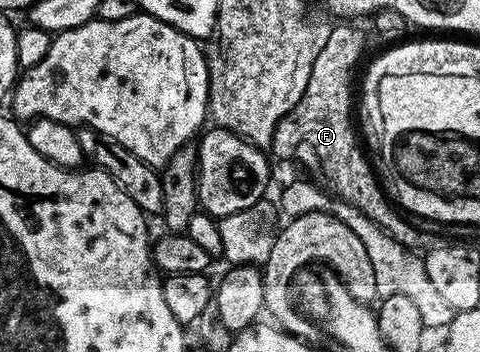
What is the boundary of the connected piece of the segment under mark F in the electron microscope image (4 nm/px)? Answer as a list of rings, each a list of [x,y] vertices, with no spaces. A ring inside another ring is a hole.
[[[339,23],[332,28],[325,47],[321,47],[321,55],[317,55],[313,63],[309,87],[305,87],[301,103],[297,103],[297,107],[293,107],[289,115],[280,119],[270,148],[276,149],[281,156],[292,157],[305,168],[320,173],[327,180],[326,188],[336,198],[357,207],[359,212],[363,212],[405,248],[412,251],[435,249],[440,246],[441,238],[435,233],[422,233],[417,226],[406,221],[408,218],[389,200],[381,181],[379,186],[379,181],[355,138],[355,129],[351,126],[351,69],[358,67],[359,60],[363,57],[363,48],[367,45],[366,35],[355,25],[358,24]]]

